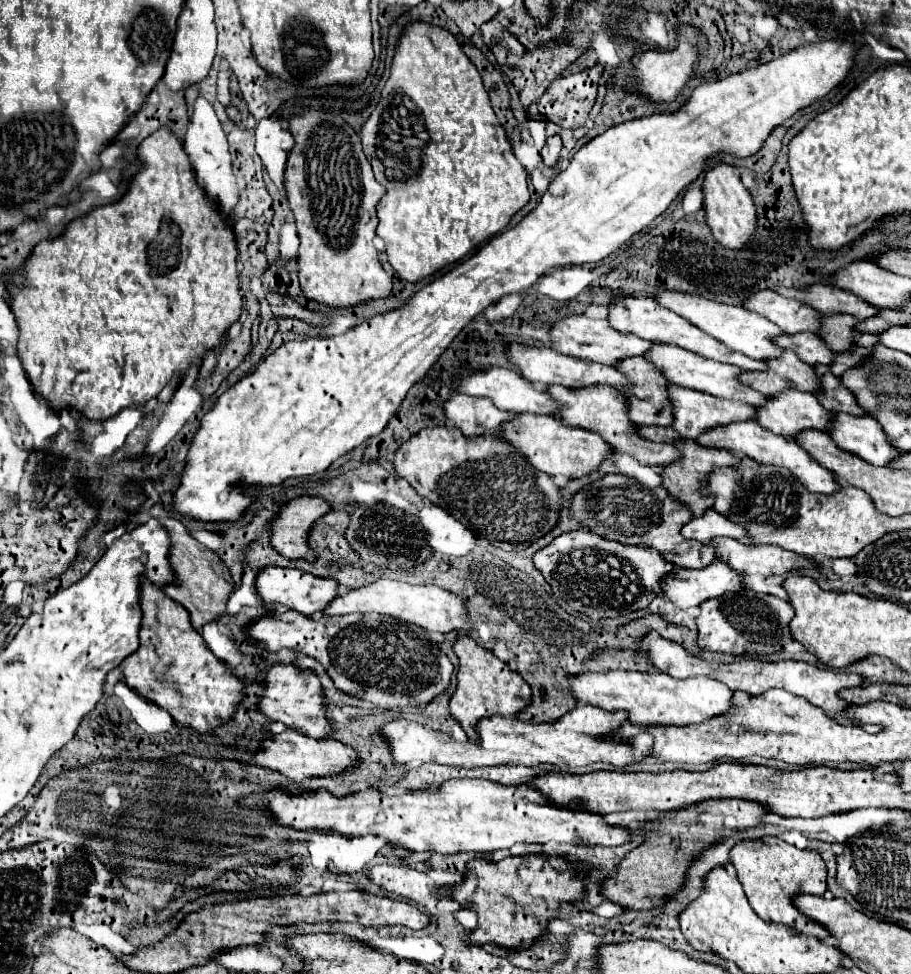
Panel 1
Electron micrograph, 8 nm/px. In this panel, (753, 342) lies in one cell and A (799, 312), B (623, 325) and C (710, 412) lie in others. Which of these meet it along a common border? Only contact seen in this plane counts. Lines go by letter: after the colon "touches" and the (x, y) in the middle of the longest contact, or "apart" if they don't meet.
A: touches (766, 318)
B: touches (706, 332)
C: apart

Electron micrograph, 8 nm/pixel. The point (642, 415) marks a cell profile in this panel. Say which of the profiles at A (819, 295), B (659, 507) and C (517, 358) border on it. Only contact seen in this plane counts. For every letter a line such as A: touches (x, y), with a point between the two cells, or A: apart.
A: apart
B: apart
C: touches (626, 376)

